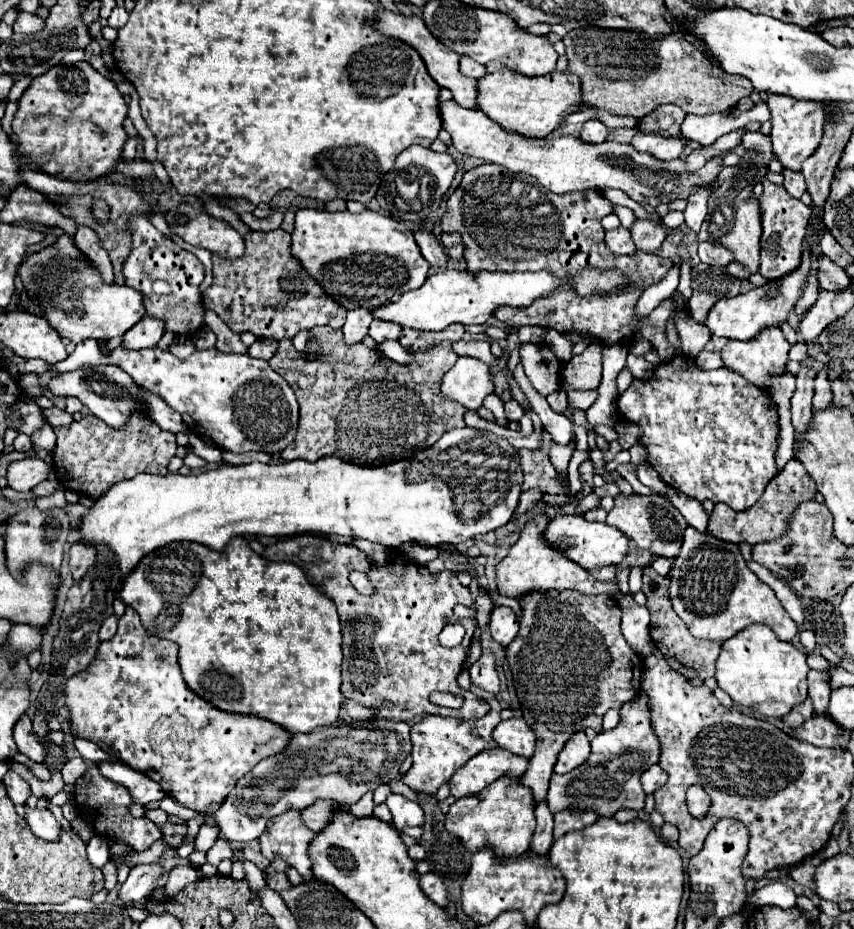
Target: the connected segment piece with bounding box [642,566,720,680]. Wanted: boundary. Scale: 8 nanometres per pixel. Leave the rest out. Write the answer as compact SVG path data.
M650 566L644 568L644 572L642 572L642 592L646 594L646 608L650 612L650 636L652 636L654 644L656 644L656 648L664 654L666 662L678 674L682 674L686 678L698 678L698 680L710 678L716 672L714 664L716 664L716 658L720 654L720 644L710 642L710 640L698 640L698 638L690 636L686 624L682 624L682 620L672 610L668 586L670 586L668 576L656 574Z

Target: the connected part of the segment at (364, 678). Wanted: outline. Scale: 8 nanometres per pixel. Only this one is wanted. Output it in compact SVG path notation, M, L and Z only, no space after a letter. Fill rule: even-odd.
M302 534L302 536L284 538L272 546L266 546L262 556L266 560L274 560L274 562L292 562L292 558L296 556L294 562L304 568L310 584L320 588L336 604L338 616L340 616L340 626L342 626L342 652L344 652L342 694L344 694L344 698L362 702L366 706L376 706L380 700L386 700L390 704L384 706L384 716L392 718L392 720L404 720L404 722L410 722L418 714L436 714L436 716L450 716L450 718L460 718L460 720L476 720L476 718L486 716L490 710L488 702L484 702L482 698L474 696L468 690L462 690L456 682L456 676L464 666L466 652L468 652L476 624L468 618L454 616L454 606L464 604L470 608L474 604L470 590L460 584L460 580L454 572L432 574L426 566L416 564L406 554L402 554L398 548L390 548L390 550L392 552L388 552L388 562L384 566L372 566L370 558L364 552L360 552L358 548L354 548L352 544L332 544L320 536ZM352 570L364 572L374 582L376 592L372 596L362 596L354 590L354 586L348 580L348 574ZM454 622L460 622L466 628L466 636L464 636L462 644L458 644L454 648L444 648L438 642L438 634L442 632L442 628L446 624L454 624ZM434 690L464 696L464 706L458 710L450 710L450 708L430 704L428 696Z

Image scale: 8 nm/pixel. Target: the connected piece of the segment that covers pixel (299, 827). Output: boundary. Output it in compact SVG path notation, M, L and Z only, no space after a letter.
M298 810L284 812L282 816L276 816L266 832L260 836L262 854L268 860L280 856L302 876L310 876L312 862L308 856L308 846L314 836L316 834L302 824Z

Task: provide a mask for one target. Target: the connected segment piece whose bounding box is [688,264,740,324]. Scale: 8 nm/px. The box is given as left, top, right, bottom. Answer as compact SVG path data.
M698 264L692 268L692 296L688 300L690 314L696 322L706 320L706 312L720 300L740 294L740 280L730 276L726 268Z

